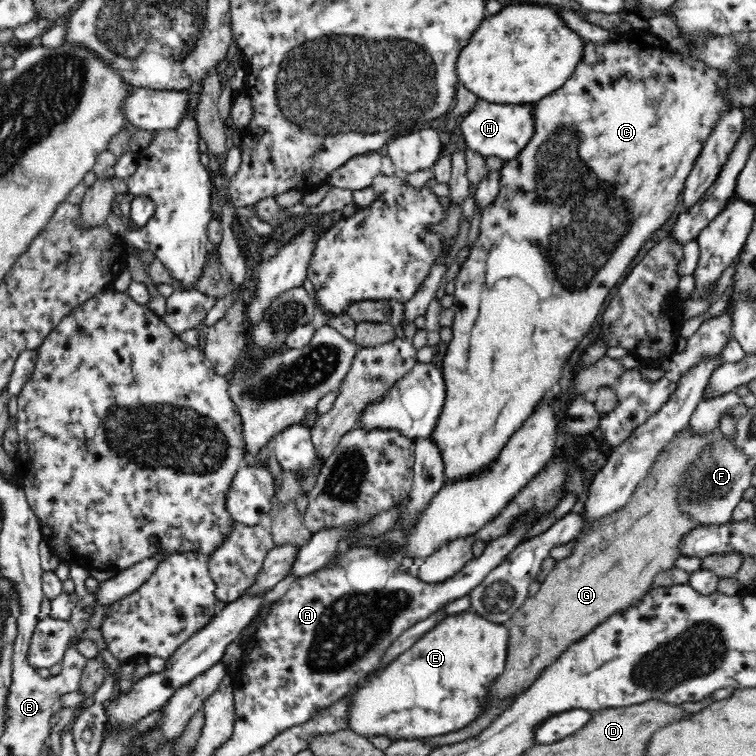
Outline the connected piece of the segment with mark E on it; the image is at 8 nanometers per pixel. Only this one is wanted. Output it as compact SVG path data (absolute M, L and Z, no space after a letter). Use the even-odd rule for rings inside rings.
M466 610L444 617L423 634L404 654L392 660L382 674L362 681L363 688L354 696L348 728L364 735L388 735L392 740L430 738L456 732L484 714L488 692L506 670L509 632L503 623L491 621L478 611Z

